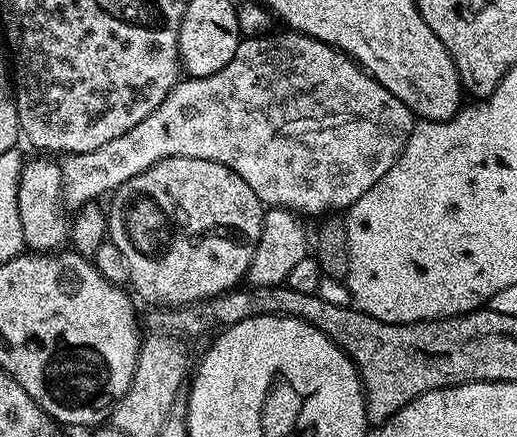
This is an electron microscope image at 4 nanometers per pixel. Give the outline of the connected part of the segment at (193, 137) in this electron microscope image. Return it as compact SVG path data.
M280 29L277 35L274 34L267 33L256 38L241 38L230 65L222 65L222 69L218 69L218 73L210 73L210 77L181 78L180 82L174 85L174 89L170 89L166 101L162 101L162 105L158 105L158 109L154 109L154 113L150 113L150 117L146 117L146 121L138 121L138 125L134 125L134 129L122 133L122 137L114 137L114 141L102 145L102 149L81 155L63 156L59 160L59 165L64 178L64 197L67 206L79 209L86 203L99 200L101 198L99 195L107 196L126 181L130 181L130 177L150 169L163 159L190 157L191 159L218 161L218 165L226 165L231 171L238 173L238 177L242 177L242 181L246 181L246 185L250 185L250 189L254 189L254 193L268 209L282 207L285 211L294 211L301 217L309 217L308 215L324 217L331 211L340 213L352 207L354 201L358 201L358 197L362 197L362 193L366 193L366 189L370 189L370 185L382 181L382 177L386 177L390 165L394 165L394 161L398 161L414 126L413 113L406 105L402 105L402 101L398 101L398 97L394 97L394 93L390 93L390 89L386 89L377 79L373 79L355 59L348 58L343 51L338 51L328 43L323 43L297 31Z

